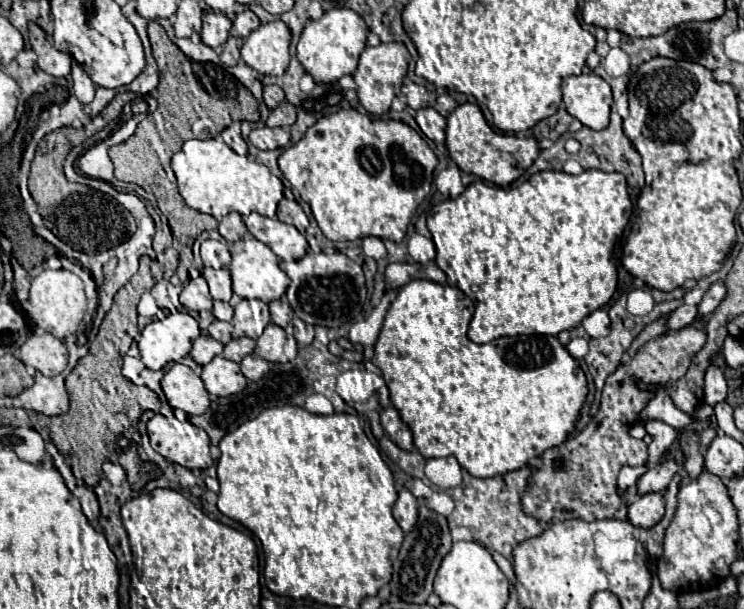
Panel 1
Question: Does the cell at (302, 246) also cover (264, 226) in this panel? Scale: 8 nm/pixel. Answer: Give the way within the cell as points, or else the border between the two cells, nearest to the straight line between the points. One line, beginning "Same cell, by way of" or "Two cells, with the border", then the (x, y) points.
Same cell, by way of (283, 233)

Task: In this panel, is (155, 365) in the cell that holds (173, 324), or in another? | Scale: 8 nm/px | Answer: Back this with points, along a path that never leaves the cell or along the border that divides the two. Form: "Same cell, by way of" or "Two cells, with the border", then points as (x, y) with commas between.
Same cell, by way of (164, 345)

